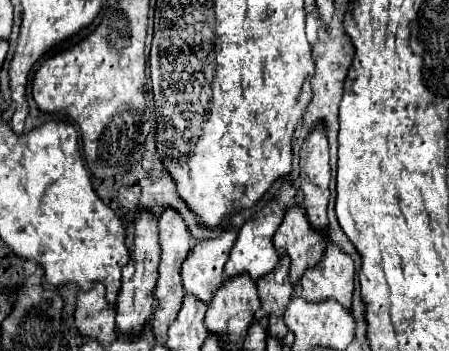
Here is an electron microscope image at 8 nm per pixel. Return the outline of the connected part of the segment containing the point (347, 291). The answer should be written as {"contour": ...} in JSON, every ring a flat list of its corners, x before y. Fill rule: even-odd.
{"contour":[[329,245,317,267,305,271,301,279,301,297,311,303,335,299,347,311,351,311,355,265,349,255,339,247]]}

